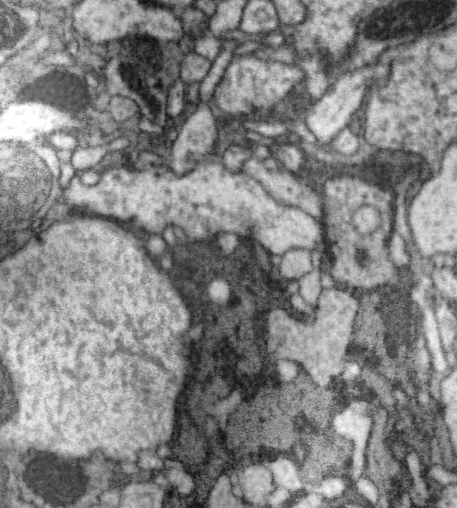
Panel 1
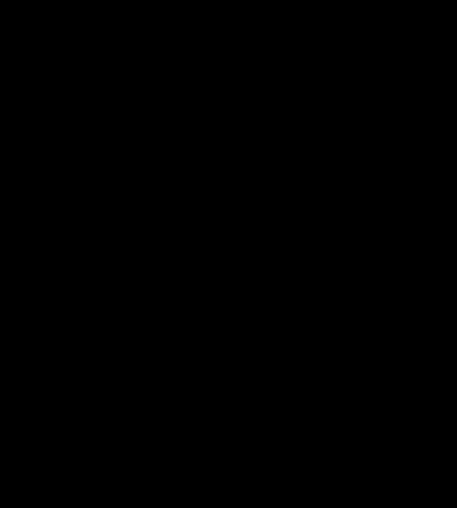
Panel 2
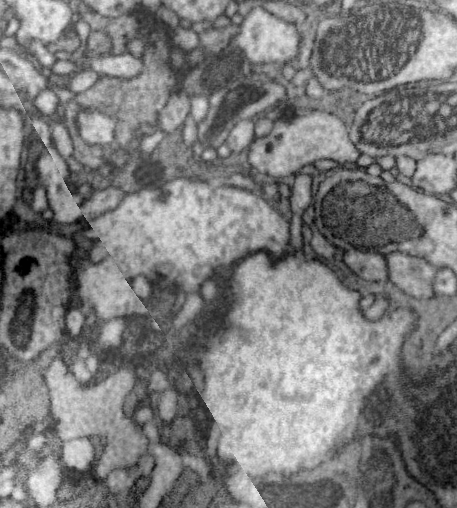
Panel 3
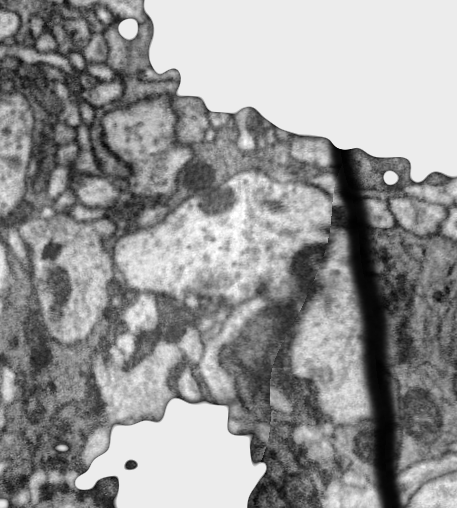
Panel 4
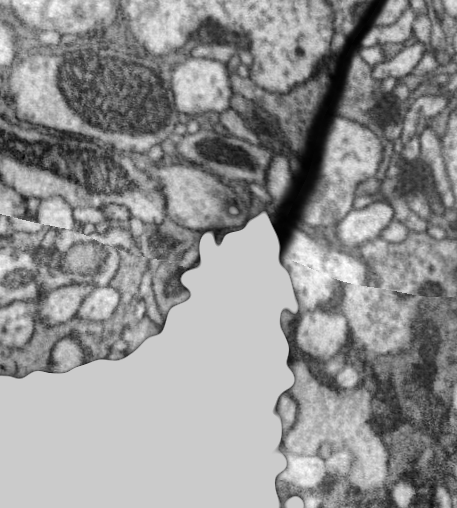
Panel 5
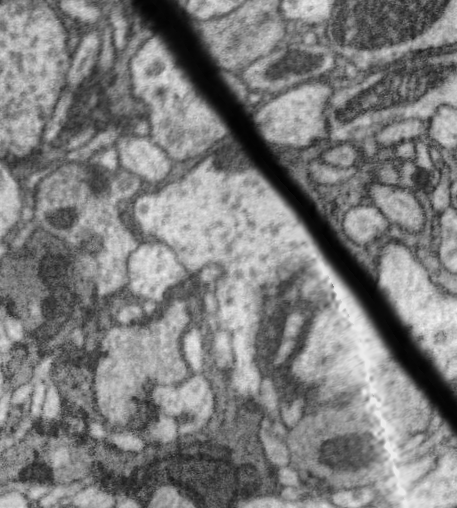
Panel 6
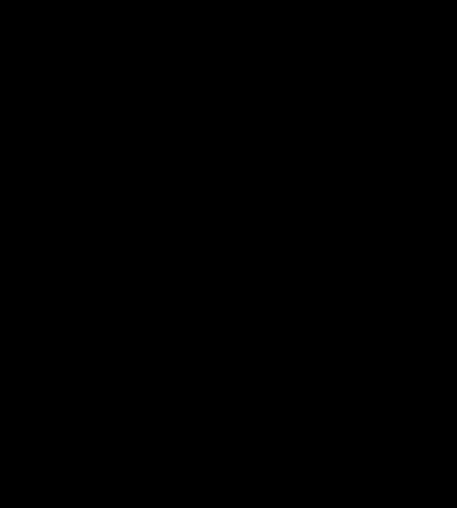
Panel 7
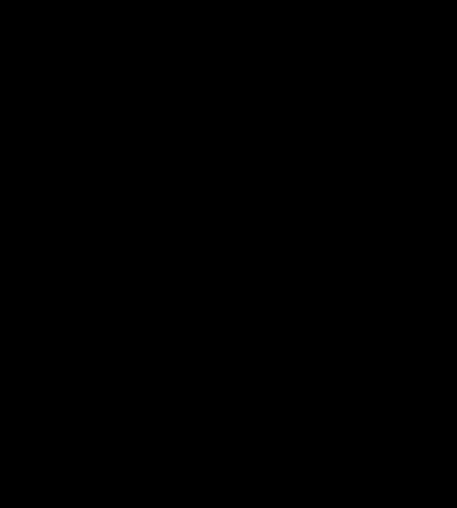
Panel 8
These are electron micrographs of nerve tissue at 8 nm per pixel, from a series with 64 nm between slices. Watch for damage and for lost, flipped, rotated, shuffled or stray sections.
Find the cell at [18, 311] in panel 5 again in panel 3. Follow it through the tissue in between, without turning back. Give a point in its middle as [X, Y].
[445, 283]

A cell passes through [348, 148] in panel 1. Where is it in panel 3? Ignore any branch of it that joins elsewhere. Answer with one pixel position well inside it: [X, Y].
[40, 204]

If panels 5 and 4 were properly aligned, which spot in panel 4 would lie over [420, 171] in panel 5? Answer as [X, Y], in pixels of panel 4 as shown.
[56, 149]

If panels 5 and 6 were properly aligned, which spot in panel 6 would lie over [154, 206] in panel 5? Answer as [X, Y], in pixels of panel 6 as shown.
[347, 121]

